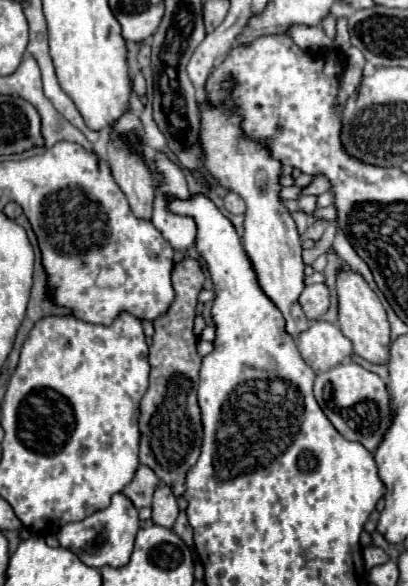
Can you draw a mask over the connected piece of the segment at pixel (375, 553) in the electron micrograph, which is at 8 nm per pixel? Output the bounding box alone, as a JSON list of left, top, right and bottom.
[364,547,390,569]

